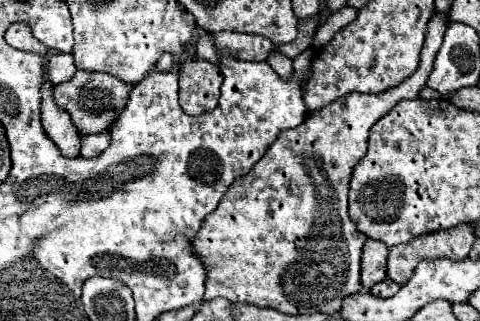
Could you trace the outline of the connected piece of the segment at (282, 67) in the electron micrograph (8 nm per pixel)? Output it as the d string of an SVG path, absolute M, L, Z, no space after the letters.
M272 54L266 62L268 62L268 64L274 68L274 72L278 72L284 80L290 80L290 76L294 74L292 60L288 60L288 58L282 56L282 54Z

